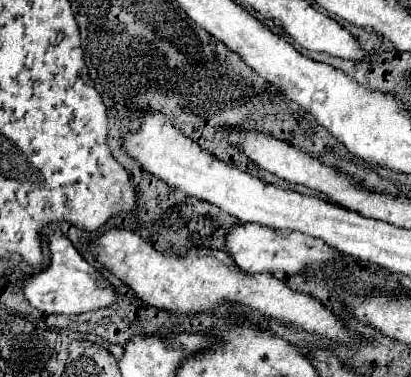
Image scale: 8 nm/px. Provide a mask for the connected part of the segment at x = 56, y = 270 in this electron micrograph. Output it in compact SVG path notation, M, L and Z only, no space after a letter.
M54 231L48 235L48 247L50 247L50 259L44 263L42 269L30 273L24 281L24 295L26 299L40 309L42 313L86 313L100 307L108 307L116 301L114 287L102 279L100 271L94 269L72 245L68 237L64 237L60 231Z

